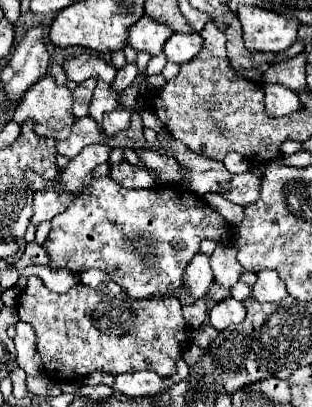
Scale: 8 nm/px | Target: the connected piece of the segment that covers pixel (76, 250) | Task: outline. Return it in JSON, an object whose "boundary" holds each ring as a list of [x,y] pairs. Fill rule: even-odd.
{"boundary":[[[109,175],[105,177],[97,177],[93,179],[93,185],[91,185],[91,191],[87,191],[87,195],[81,195],[77,197],[63,213],[55,215],[51,219],[51,233],[49,233],[49,239],[45,243],[45,249],[47,249],[47,255],[51,257],[51,269],[69,269],[73,273],[83,273],[87,269],[101,269],[101,271],[107,271],[111,275],[111,279],[115,283],[119,283],[127,295],[131,295],[133,299],[149,299],[149,297],[161,297],[161,295],[167,295],[171,291],[177,289],[177,281],[181,281],[181,271],[183,271],[183,265],[187,265],[191,261],[191,257],[199,251],[199,243],[203,239],[213,239],[215,243],[219,245],[229,245],[231,239],[233,239],[233,225],[229,225],[217,211],[213,211],[207,203],[203,203],[205,199],[199,197],[199,195],[191,195],[191,191],[179,191],[179,189],[169,189],[169,187],[151,187],[151,189],[125,189],[123,185],[119,185],[117,181],[113,181]]]}

